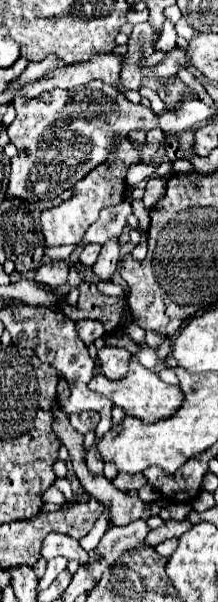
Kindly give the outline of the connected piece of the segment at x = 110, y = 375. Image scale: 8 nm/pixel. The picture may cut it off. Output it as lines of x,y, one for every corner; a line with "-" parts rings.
103,347
99,349
99,361
103,367
103,375
107,379
123,379
127,375
127,365
129,365
131,353
121,347

